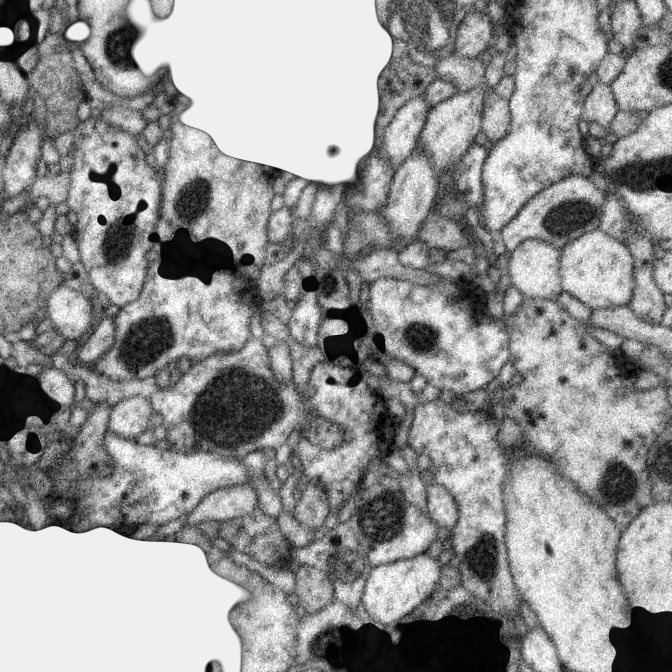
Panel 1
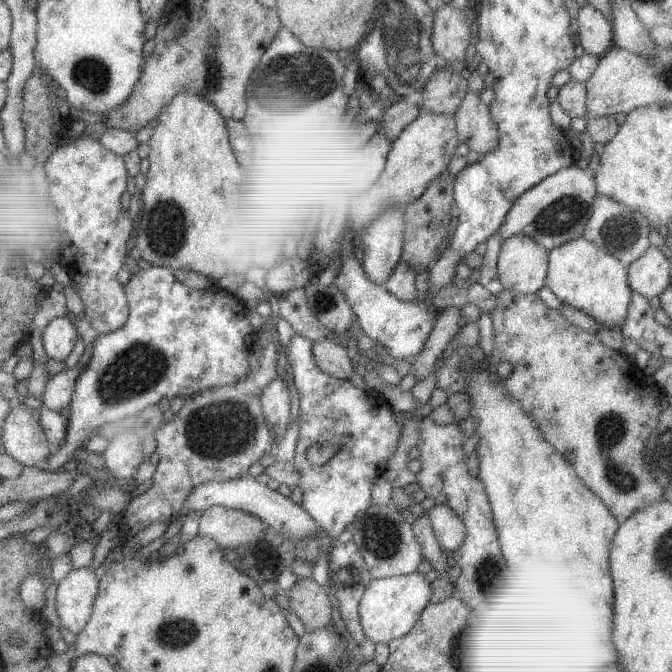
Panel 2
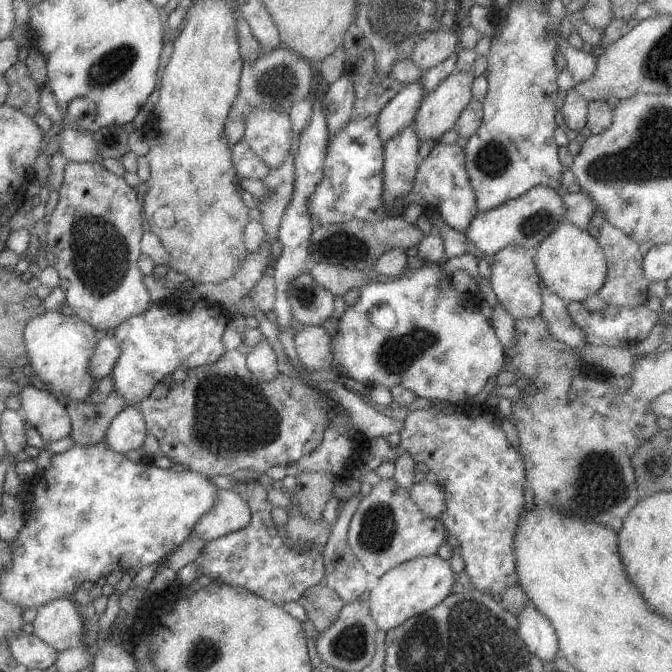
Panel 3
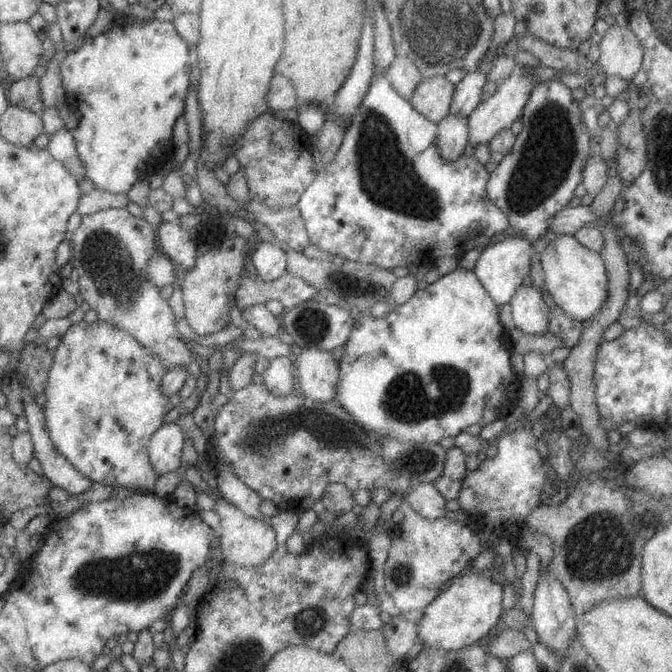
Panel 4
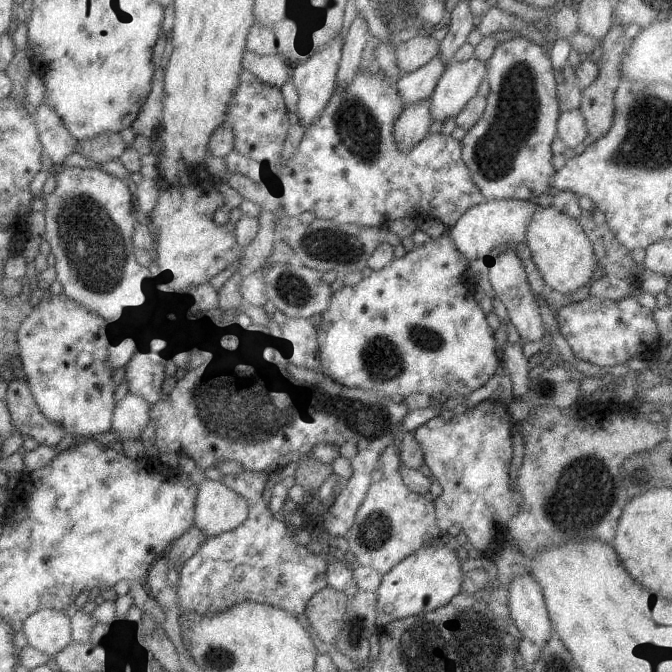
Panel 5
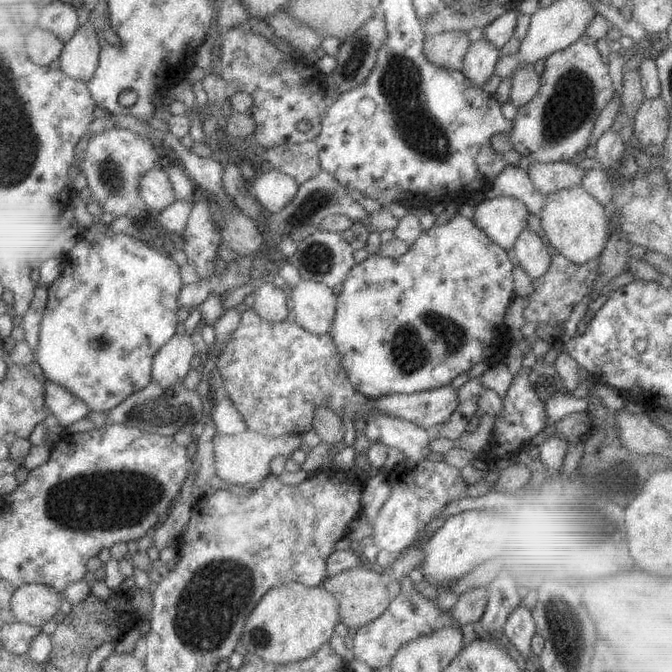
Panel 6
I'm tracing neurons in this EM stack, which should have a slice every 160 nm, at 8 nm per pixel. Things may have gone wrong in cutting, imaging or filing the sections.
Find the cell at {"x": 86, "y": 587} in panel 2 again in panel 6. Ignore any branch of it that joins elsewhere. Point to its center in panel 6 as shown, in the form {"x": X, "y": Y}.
{"x": 35, "y": 605}

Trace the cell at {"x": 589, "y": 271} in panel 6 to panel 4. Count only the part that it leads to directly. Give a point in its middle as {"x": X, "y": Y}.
{"x": 560, "y": 326}

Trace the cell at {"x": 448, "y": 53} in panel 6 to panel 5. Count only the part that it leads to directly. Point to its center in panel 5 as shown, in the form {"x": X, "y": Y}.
{"x": 417, "y": 52}

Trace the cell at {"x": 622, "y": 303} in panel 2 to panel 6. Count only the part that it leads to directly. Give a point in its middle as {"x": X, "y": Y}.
{"x": 576, "y": 226}

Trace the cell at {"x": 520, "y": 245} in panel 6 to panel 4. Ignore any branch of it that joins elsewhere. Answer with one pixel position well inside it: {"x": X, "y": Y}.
{"x": 530, "y": 313}

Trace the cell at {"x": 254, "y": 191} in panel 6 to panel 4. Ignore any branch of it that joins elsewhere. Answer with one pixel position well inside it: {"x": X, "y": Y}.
{"x": 269, "y": 260}

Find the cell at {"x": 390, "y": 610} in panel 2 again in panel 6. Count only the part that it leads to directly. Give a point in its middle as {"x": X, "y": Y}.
{"x": 466, "y": 540}

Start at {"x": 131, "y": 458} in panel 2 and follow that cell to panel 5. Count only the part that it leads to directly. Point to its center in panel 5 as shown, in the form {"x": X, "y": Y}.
{"x": 132, "y": 414}

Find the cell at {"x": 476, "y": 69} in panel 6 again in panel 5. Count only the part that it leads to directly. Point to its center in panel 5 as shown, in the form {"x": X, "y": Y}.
{"x": 413, "y": 125}

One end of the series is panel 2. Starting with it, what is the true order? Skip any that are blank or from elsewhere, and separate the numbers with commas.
2, 1, 3, 5, 4, 6

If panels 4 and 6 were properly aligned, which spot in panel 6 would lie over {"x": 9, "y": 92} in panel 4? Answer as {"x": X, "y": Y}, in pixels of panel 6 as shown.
{"x": 36, "y": 7}

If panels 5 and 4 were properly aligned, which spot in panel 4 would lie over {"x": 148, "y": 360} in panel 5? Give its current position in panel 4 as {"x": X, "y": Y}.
{"x": 178, "y": 400}

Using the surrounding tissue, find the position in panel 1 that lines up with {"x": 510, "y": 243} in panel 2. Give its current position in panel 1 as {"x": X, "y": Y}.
{"x": 528, "y": 240}

